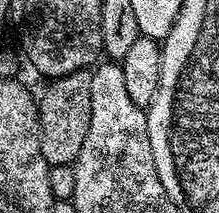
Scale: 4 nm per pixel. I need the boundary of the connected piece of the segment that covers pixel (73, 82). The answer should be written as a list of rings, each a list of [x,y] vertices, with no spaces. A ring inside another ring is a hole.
[[[82,68],[73,74],[56,76],[48,84],[51,85],[37,96],[41,154],[45,154],[47,164],[74,165],[85,143],[85,134],[89,134],[89,89],[93,87],[93,78],[88,69]]]

